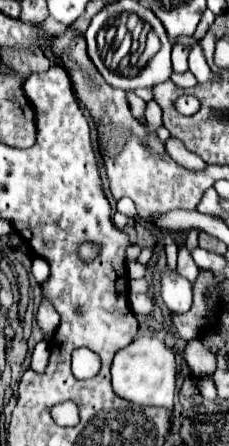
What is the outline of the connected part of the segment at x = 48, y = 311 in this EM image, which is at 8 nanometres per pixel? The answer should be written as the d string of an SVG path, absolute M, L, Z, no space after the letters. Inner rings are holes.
M42 298L36 320L38 320L38 326L42 328L42 332L44 332L44 334L48 334L48 336L52 336L52 334L54 334L54 330L58 328L60 316L58 316L58 312L54 310L54 306L52 306L52 302L50 302L48 298Z

